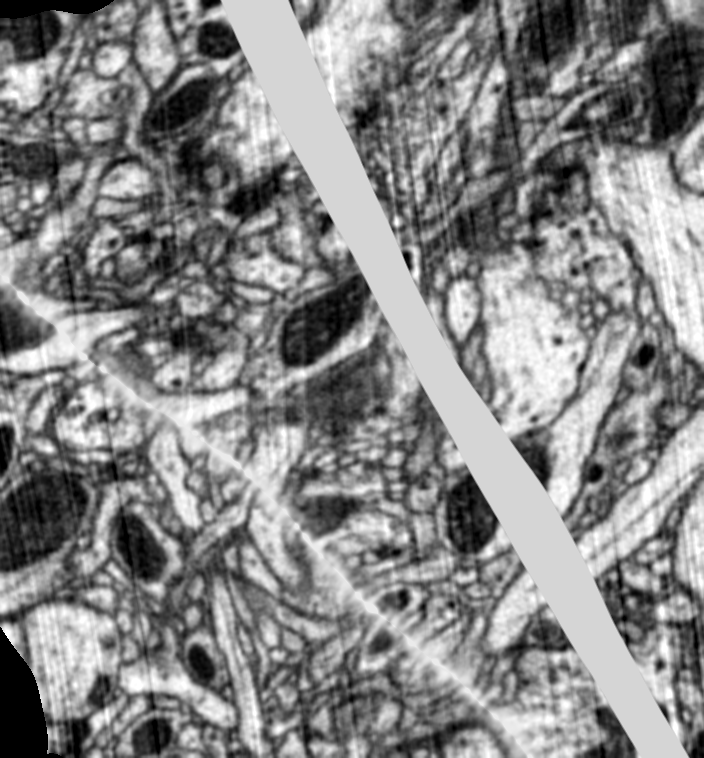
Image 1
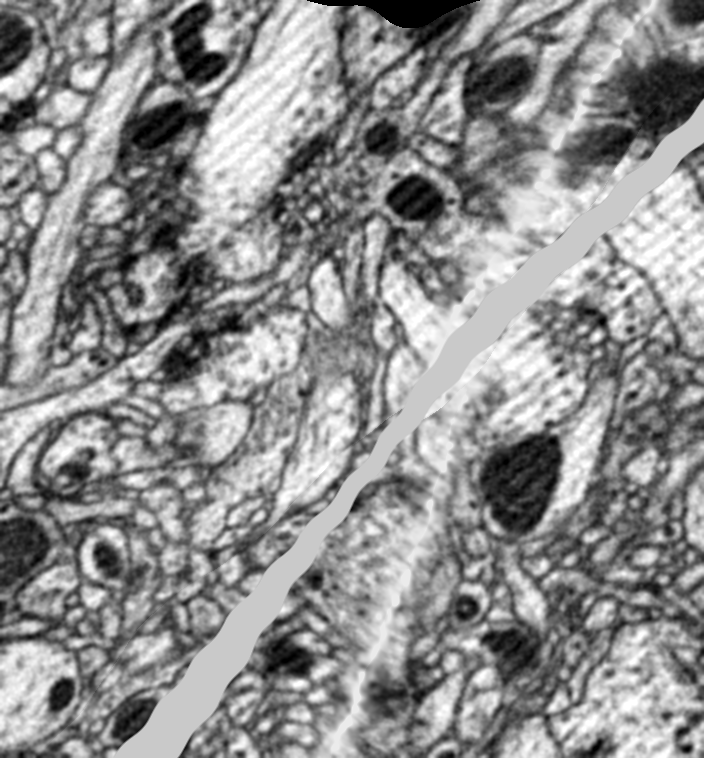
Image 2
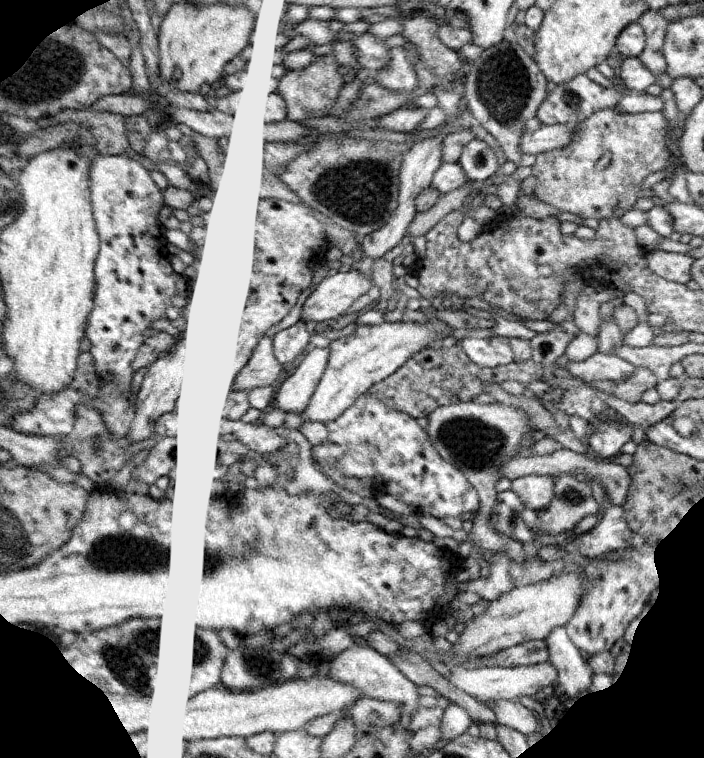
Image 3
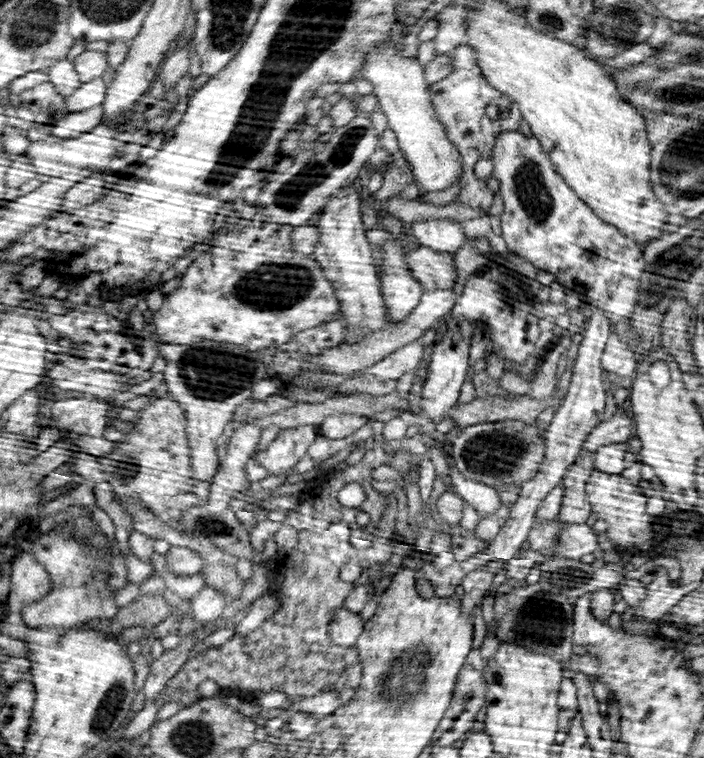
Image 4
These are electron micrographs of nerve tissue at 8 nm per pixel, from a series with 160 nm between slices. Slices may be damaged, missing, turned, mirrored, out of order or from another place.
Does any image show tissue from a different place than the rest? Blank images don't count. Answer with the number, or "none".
none

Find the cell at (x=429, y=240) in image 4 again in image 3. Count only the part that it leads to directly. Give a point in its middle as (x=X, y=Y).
(x=262, y=370)

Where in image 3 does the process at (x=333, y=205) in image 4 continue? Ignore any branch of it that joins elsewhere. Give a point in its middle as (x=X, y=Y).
(x=354, y=363)

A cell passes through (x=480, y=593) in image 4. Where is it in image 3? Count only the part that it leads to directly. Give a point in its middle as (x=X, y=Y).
(x=536, y=137)

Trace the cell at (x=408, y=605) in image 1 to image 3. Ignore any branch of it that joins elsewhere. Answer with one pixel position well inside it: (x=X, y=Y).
(x=479, y=163)

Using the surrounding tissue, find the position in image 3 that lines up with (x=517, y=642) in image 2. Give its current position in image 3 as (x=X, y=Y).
(x=500, y=99)

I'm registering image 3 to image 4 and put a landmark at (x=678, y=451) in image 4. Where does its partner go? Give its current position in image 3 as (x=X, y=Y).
(x=197, y=51)

